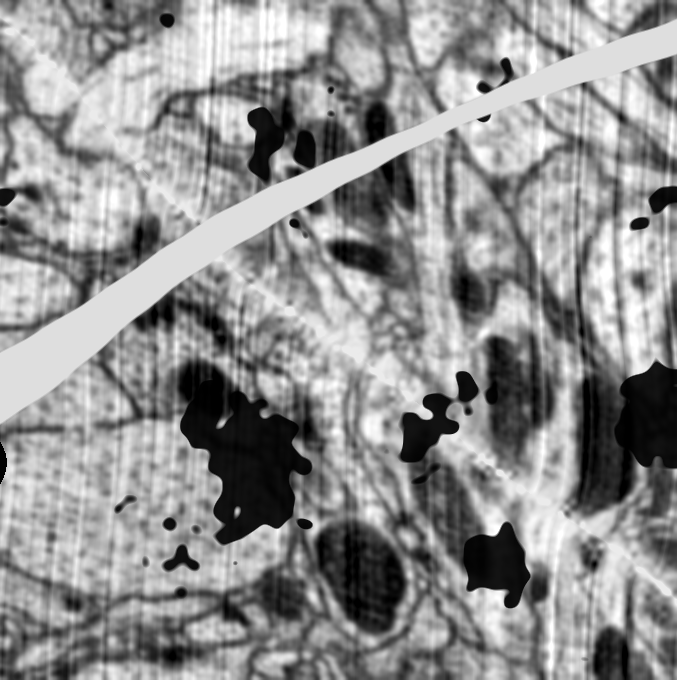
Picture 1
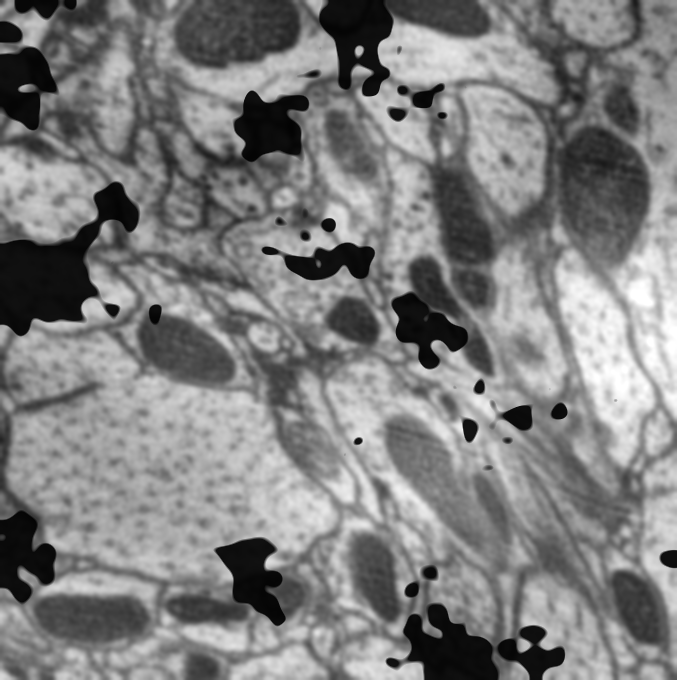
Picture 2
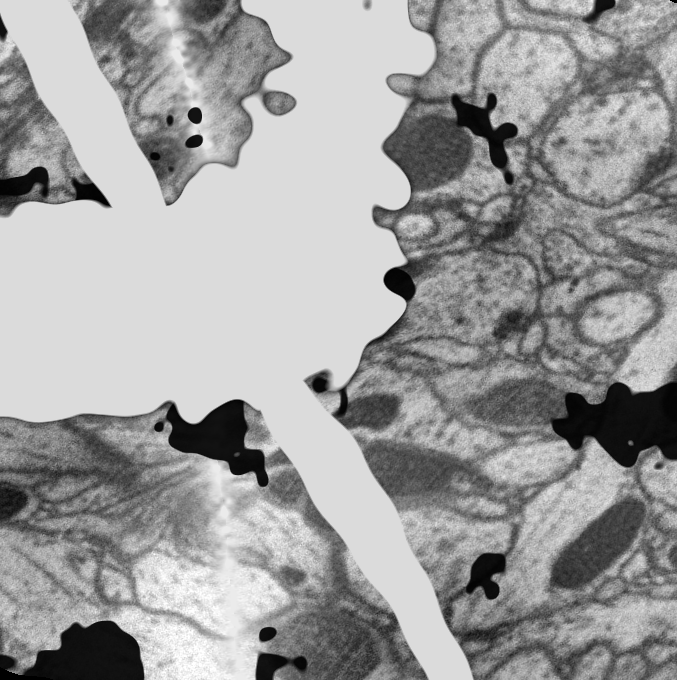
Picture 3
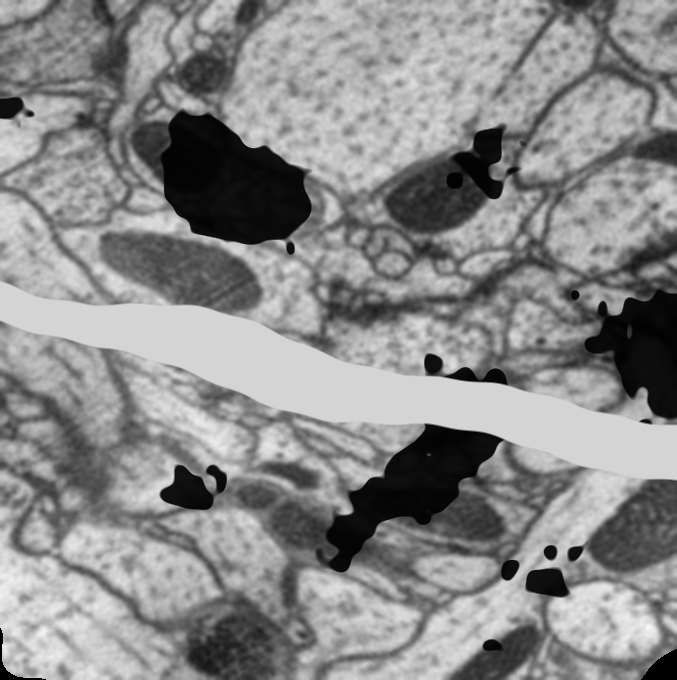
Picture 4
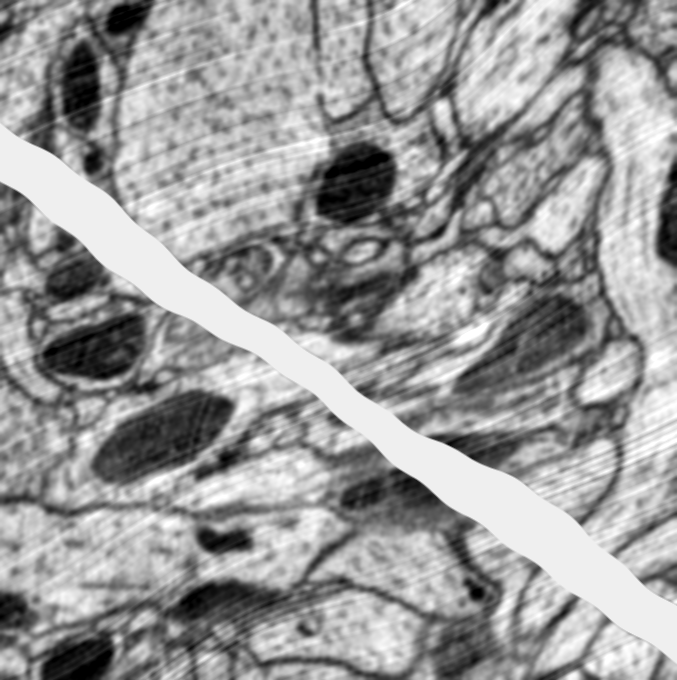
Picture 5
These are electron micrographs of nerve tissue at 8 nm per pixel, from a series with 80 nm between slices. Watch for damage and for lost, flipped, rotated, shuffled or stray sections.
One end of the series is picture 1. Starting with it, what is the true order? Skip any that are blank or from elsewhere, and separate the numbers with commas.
1, 5, 4, 3, 2

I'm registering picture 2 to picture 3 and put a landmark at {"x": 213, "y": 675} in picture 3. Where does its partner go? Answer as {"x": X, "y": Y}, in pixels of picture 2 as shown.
{"x": 666, "y": 298}

